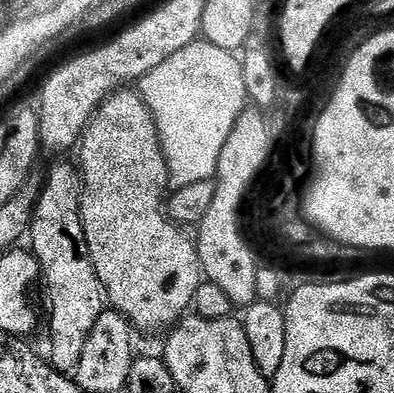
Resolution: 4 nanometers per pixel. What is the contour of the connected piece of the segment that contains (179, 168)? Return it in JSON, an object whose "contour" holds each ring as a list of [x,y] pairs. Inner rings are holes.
{"contour":[[[203,40],[191,42],[157,68],[144,74],[138,80],[138,93],[148,106],[159,132],[160,146],[167,162],[169,189],[175,191],[196,182],[213,179],[226,139],[248,106],[240,58],[233,51],[218,48]]]}

